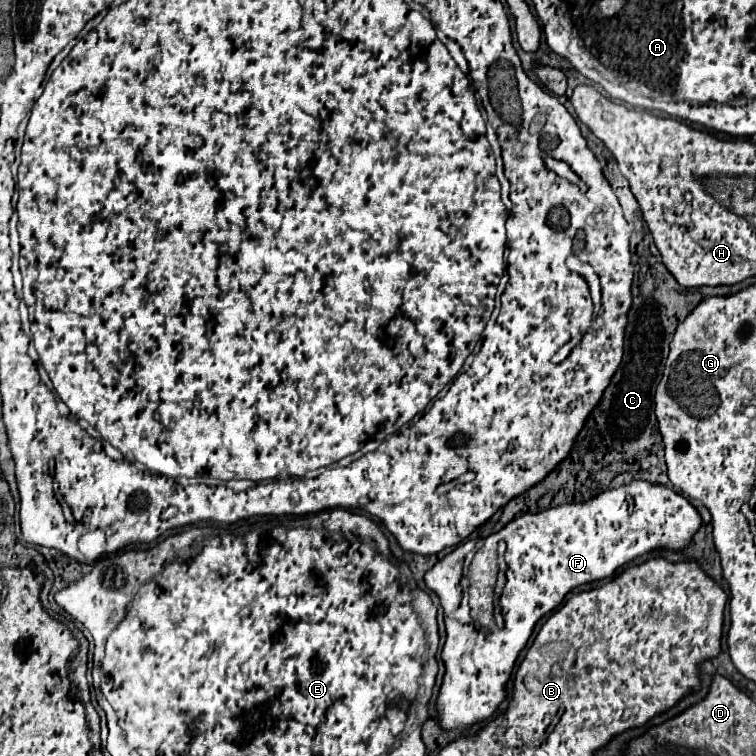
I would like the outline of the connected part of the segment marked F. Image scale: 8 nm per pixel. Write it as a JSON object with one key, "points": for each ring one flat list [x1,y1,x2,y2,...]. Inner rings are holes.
{"points":[[632,480,626,486,606,490,582,504,562,504,546,512,524,514,512,520,502,528,504,540,508,542,506,590,500,596,504,616,502,630,494,630,498,628,494,608,492,618,472,618,472,626,448,618,448,614,460,606,462,588,458,586,464,556,470,550,468,544,456,546,424,576,426,586,438,594,446,612,446,644,442,648,446,672,436,698,438,726,442,730,470,728,494,716,498,706,506,700,506,684,512,676,514,662,524,650,536,622,552,612,570,590,602,578,612,578,618,568,648,552,682,552,690,546,700,526,702,516,684,496,644,480],[630,500,634,502,632,508]]}

